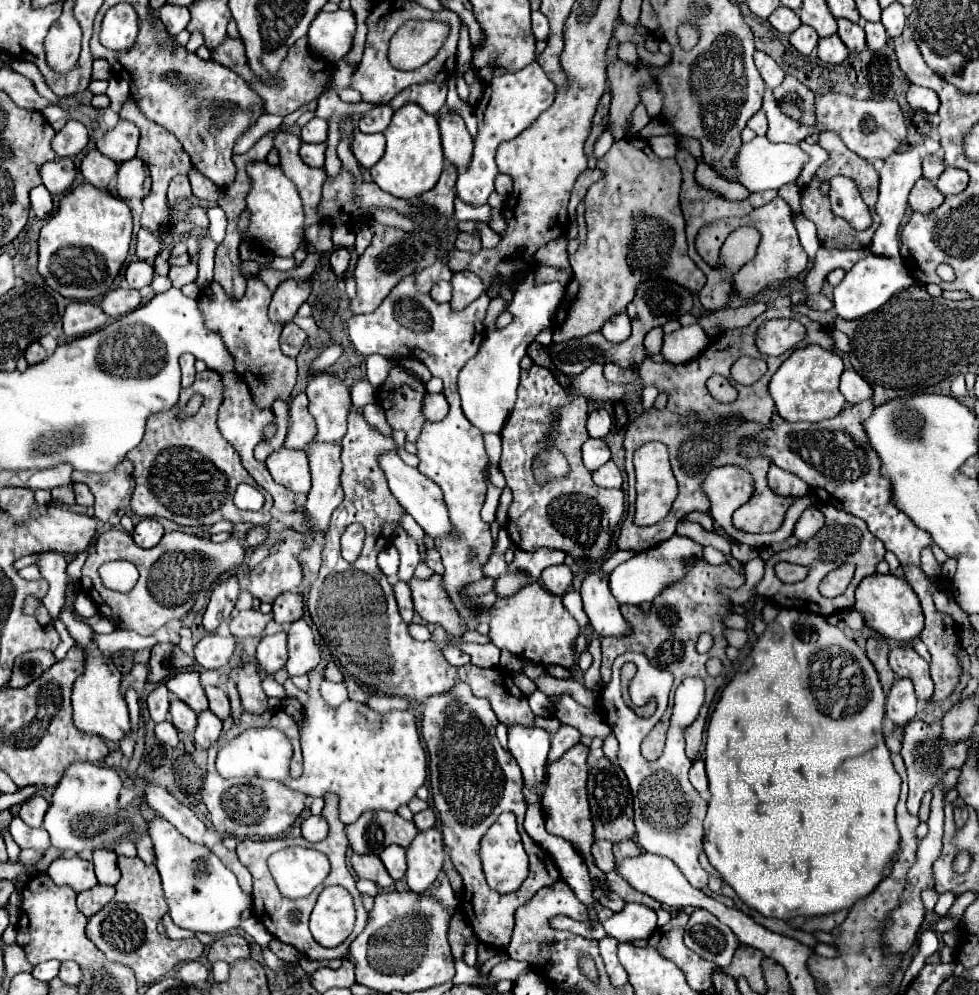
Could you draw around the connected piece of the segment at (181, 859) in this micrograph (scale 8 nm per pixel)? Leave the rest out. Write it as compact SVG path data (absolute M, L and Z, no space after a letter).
M162 816L148 820L146 832L152 838L156 850L158 872L162 876L162 886L174 924L212 936L222 936L232 928L240 928L240 912L250 908L250 900L248 896L244 896L242 888L238 888L238 880L232 870L228 870L206 846L194 844L186 836L182 836Z

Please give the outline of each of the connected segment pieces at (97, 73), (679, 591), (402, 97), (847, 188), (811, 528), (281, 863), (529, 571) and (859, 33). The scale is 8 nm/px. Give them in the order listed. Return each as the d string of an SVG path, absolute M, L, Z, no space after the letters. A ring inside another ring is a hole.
M94 60L94 68L92 68L92 80L108 80L112 76L110 72L110 64L106 60Z
M696 560L688 568L688 574L684 576L684 580L670 584L652 600L648 612L644 612L640 606L622 606L626 620L630 620L630 624L632 624L632 636L626 636L624 640L600 638L602 640L602 666L600 666L602 680L608 680L610 664L616 660L616 656L626 654L626 652L640 652L640 654L646 654L648 660L652 660L652 664L656 664L660 668L668 668L674 674L672 690L676 690L678 684L686 676L700 676L706 682L706 686L714 686L714 688L706 688L706 700L714 700L720 686L724 688L732 674L732 662L726 658L728 642L724 638L724 624L722 624L724 616L732 612L732 604L730 604L728 596L718 592L718 586L736 590L742 584L744 584L744 576L734 572L728 564L712 566L706 560ZM700 632L710 632L714 636L714 646L710 648L710 654L696 652L696 642L698 642ZM708 656L722 658L722 662L726 666L722 676L716 676L716 678L708 676L708 672L704 668L704 662L708 660Z
M446 84L412 86L412 88L396 94L390 100L390 106L392 106L392 110L400 110L408 102L414 102L414 104L422 106L428 114L436 114L436 112L440 112L440 108L446 102Z
M836 176L831 180L829 199L832 202L834 214L844 218L856 230L866 230L872 224L870 212L852 180L844 176Z
M810 506L804 510L804 514L800 516L798 524L796 524L796 530L794 530L794 536L800 540L800 542L808 542L810 538L814 538L814 534L824 526L824 514Z
M290 846L268 858L268 868L282 896L306 898L330 872L328 858L322 852Z
M512 544L514 560L508 564L506 572L494 580L494 592L498 598L510 598L520 588L534 584L540 580L544 568L564 562L564 552L556 548L538 548L534 552L526 552Z
M840 18L838 20L838 36L850 52L860 52L860 50L866 48L864 30L862 30L860 24L854 24L854 22L848 22L848 20Z

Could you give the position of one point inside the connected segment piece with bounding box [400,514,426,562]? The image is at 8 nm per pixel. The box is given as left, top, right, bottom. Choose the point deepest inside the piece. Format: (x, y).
(411, 527)

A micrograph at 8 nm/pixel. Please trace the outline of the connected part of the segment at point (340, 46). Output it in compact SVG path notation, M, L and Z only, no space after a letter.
M352 10L320 12L308 30L308 42L316 56L324 56L330 62L342 60L352 48L356 34L356 14Z

